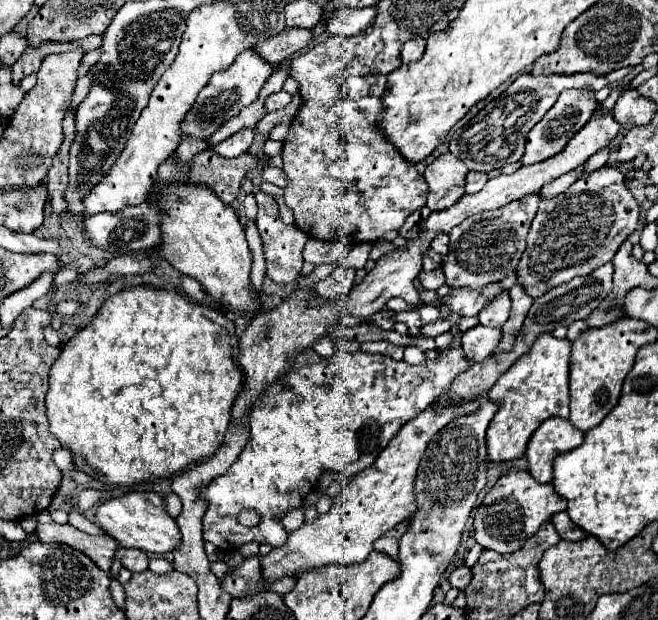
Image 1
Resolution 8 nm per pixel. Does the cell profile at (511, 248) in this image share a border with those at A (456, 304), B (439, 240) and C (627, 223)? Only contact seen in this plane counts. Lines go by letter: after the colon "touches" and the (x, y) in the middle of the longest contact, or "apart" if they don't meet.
A: touches (477, 286)
B: touches (448, 246)
C: touches (527, 234)

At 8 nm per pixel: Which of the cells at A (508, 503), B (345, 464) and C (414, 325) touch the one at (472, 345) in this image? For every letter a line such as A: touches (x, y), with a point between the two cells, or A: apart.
A: apart
B: touches (462, 352)
C: apart

